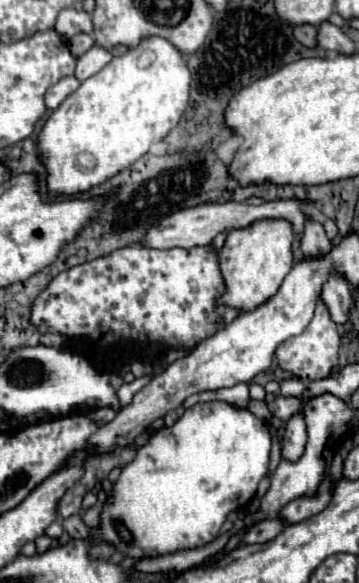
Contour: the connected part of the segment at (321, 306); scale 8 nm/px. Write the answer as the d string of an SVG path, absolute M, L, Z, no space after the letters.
M318 298L316 312L314 312L314 318L308 324L308 328L300 336L294 336L294 338L288 338L286 342L282 342L276 348L276 360L278 360L280 368L292 372L294 376L302 378L304 382L310 382L310 380L326 378L338 368L338 348L340 348L338 326L330 318L330 312L328 312L326 304L322 302L322 298Z

